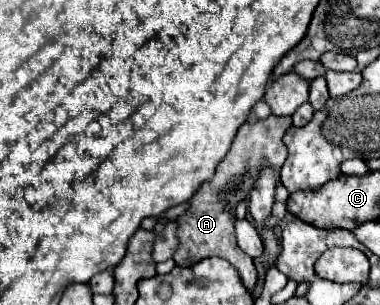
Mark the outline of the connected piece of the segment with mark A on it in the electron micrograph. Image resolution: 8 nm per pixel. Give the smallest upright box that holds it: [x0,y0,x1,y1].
[174,115,292,289]

